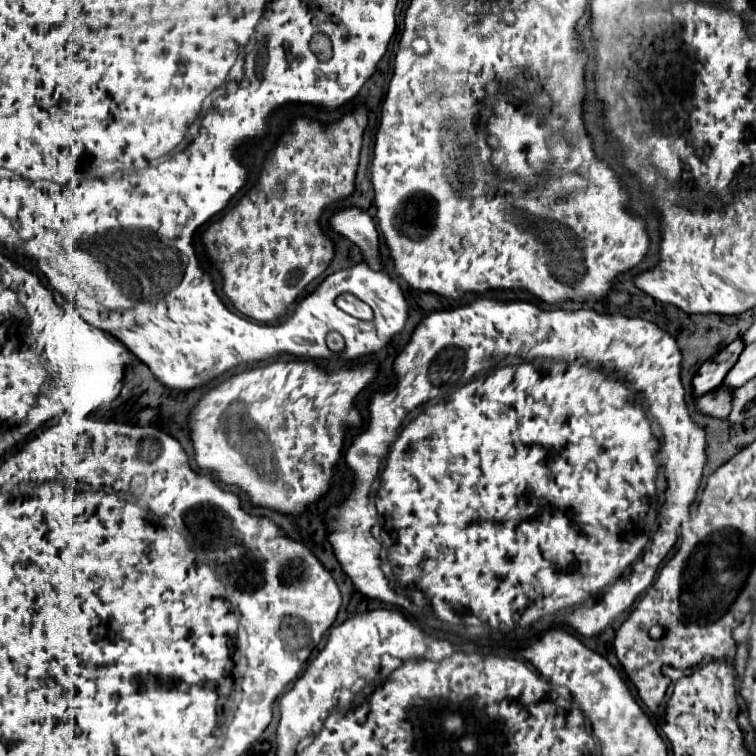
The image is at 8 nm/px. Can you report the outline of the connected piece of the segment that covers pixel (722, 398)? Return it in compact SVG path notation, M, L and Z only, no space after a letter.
M723 386L711 390L695 402L695 410L703 416L725 420L731 412L731 392L733 390L727 390Z

